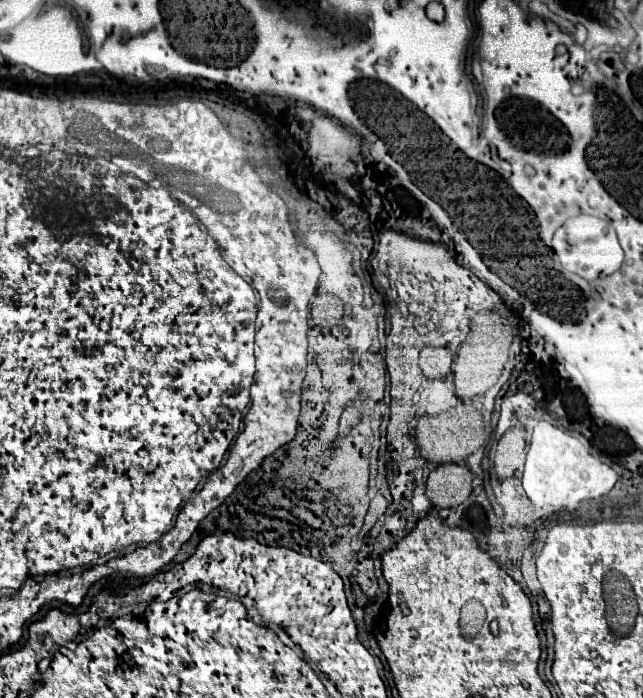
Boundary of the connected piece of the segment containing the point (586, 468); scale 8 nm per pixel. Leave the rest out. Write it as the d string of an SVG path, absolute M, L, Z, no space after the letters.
M545 420L535 426L525 460L523 488L529 500L539 508L547 508L551 512L575 510L575 506L583 500L597 500L605 496L615 486L617 480L619 480L617 472L611 466L597 460L595 456L591 456L585 450L585 446L569 432Z

